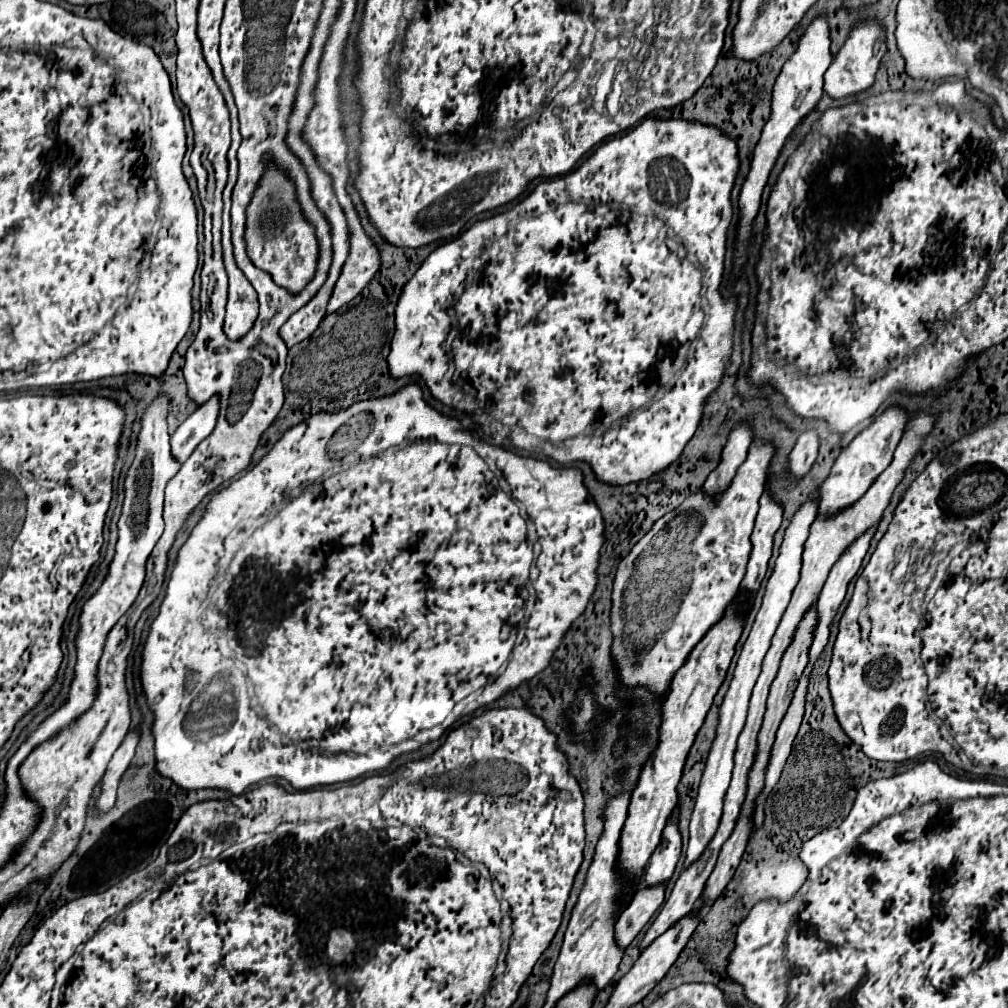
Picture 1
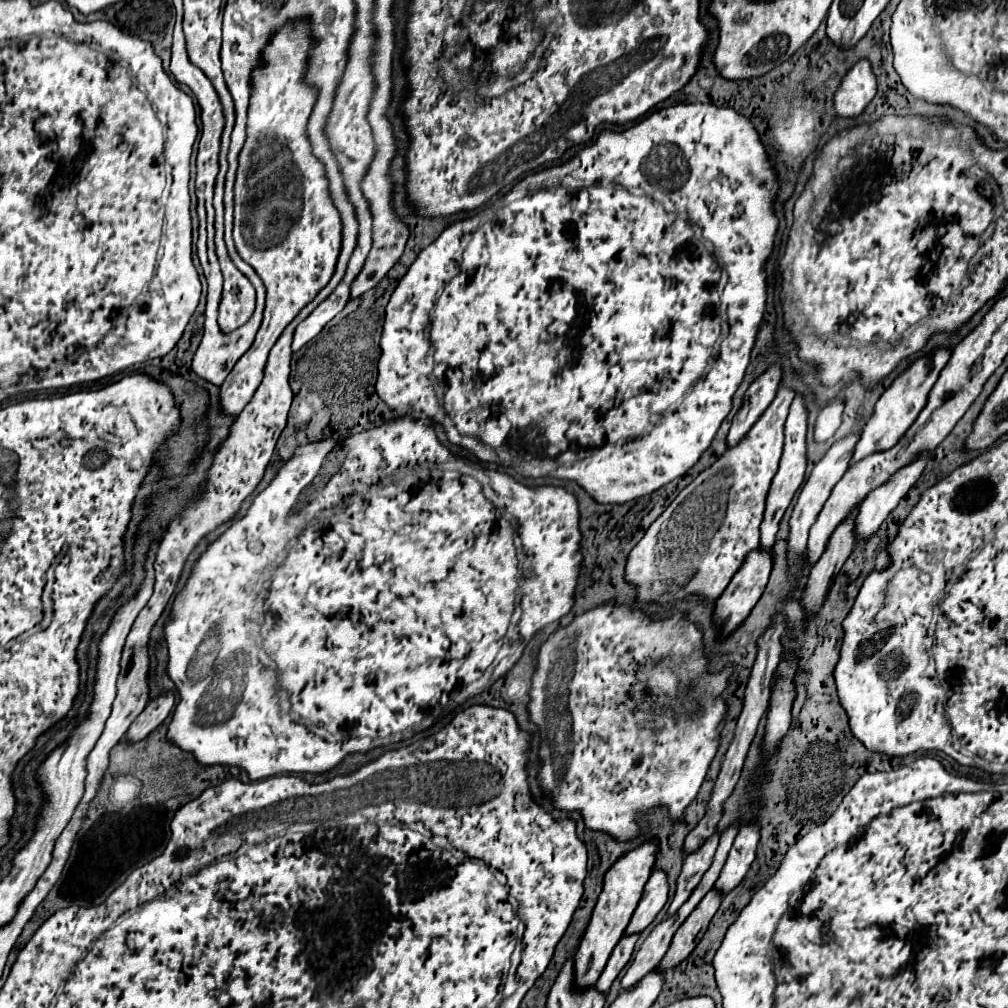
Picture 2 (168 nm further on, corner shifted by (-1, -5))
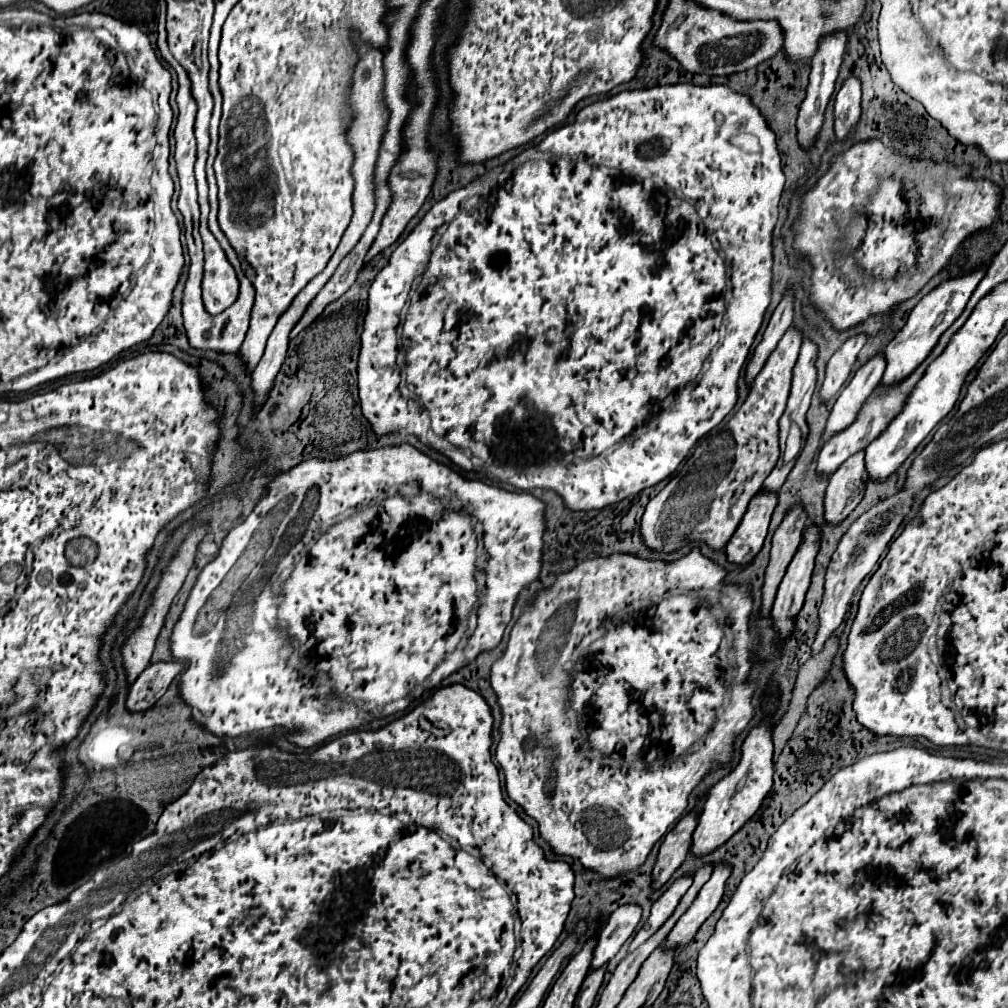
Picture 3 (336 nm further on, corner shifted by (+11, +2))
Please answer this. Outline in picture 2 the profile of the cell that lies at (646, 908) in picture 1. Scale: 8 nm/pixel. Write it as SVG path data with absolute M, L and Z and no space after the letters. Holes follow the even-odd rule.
M630 935L630 937L622 937L620 939L620 943L612 951L612 955L610 955L610 959L608 959L608 963L604 967L604 973L600 975L600 981L596 981L596 989L598 991L602 991L602 993L608 993L610 991L612 981L618 977L618 973L630 961L630 955L634 951L636 939L638 939L638 935Z

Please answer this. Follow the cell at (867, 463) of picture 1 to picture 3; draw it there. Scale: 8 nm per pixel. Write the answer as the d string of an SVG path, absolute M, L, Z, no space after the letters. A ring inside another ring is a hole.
M986 268L962 276L962 278L954 278L954 280L946 280L942 282L934 292L930 292L928 296L924 296L918 306L910 312L906 326L894 336L894 340L884 348L884 358L886 358L886 370L882 374L880 386L882 388L890 388L900 384L904 378L908 378L918 366L920 362L924 362L924 358L928 358L928 354L934 350L934 346L938 344L940 336L954 324L954 320L962 314L966 302L970 300L974 288L978 286L978 282L982 280Z

